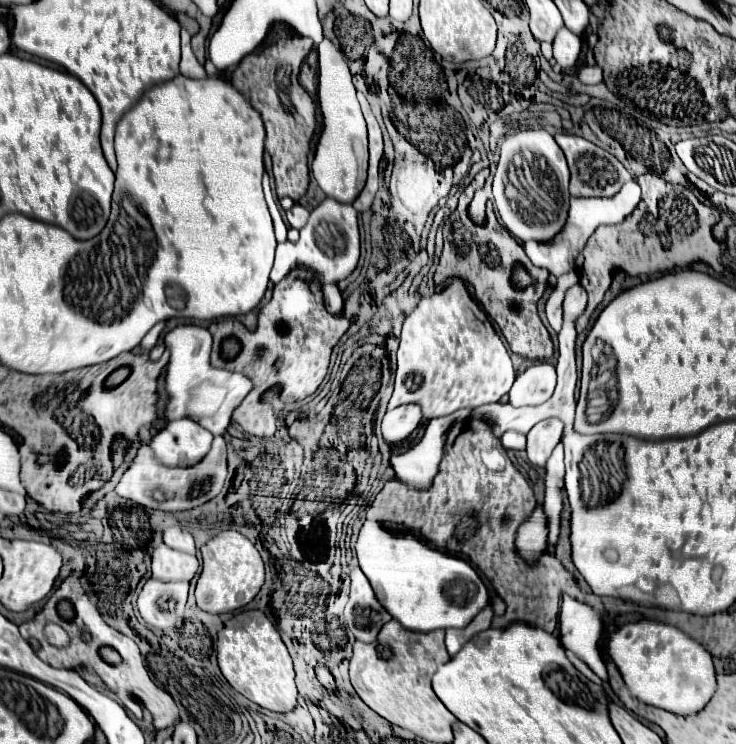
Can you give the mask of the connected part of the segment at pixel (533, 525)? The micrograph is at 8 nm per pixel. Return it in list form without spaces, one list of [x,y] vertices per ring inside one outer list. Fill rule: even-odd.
[[[541,506],[535,508],[535,512],[523,522],[523,526],[517,532],[517,550],[527,560],[533,562],[537,556],[547,548],[547,516]]]

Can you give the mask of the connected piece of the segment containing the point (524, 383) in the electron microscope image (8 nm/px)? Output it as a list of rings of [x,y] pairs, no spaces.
[[[537,362],[519,374],[509,391],[512,405],[539,406],[551,398],[555,390],[555,366]]]

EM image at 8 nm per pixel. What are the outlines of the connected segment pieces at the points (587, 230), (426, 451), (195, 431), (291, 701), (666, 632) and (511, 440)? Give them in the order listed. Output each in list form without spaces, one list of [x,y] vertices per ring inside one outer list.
[[[629,180],[625,184],[625,188],[621,188],[621,192],[609,200],[605,200],[605,198],[571,198],[569,218],[567,218],[563,230],[549,242],[535,242],[535,240],[525,242],[523,244],[525,254],[531,258],[531,262],[535,266],[547,268],[555,277],[565,274],[568,266],[572,266],[573,270],[576,269],[575,260],[589,240],[589,236],[603,224],[617,224],[617,220],[625,220],[625,216],[629,212],[633,212],[635,204],[639,202],[639,196],[641,196],[639,184],[635,180]]]
[[[465,410],[465,412],[457,412],[453,416],[443,416],[443,418],[437,418],[437,420],[431,420],[427,424],[427,430],[425,430],[425,436],[421,438],[419,444],[415,444],[411,450],[403,452],[403,454],[397,454],[397,456],[391,456],[391,466],[395,468],[395,476],[405,482],[407,486],[413,486],[413,488],[429,488],[435,474],[438,472],[439,464],[444,455],[444,445],[446,442],[447,434],[451,430],[451,426],[455,422],[461,422],[469,416],[471,410]]]
[[[191,418],[169,422],[151,442],[165,466],[193,466],[211,450],[213,434]]]
[[[243,610],[225,622],[217,636],[217,662],[227,682],[257,706],[273,712],[289,712],[297,706],[291,656],[277,628],[261,610]]]
[[[663,622],[625,624],[609,636],[605,646],[635,698],[673,714],[699,712],[715,692],[711,654],[693,638]]]
[[[506,432],[500,440],[506,450],[525,450],[525,442],[527,442],[525,434],[512,435],[506,434]]]

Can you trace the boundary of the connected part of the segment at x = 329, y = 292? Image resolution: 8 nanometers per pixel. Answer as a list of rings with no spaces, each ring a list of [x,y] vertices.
[[[337,284],[323,286],[323,296],[325,296],[325,308],[331,314],[339,314],[341,308],[343,308],[343,298],[341,298],[341,292],[339,292]]]

